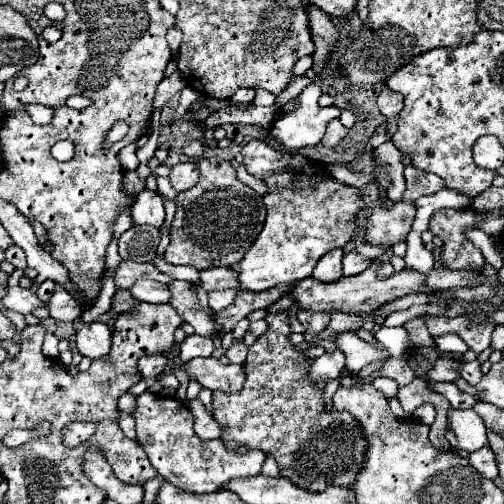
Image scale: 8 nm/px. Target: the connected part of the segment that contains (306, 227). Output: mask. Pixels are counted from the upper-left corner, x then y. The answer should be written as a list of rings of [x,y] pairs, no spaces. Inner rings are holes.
[[[252,140],[242,148],[242,156],[244,156],[244,166],[246,170],[262,180],[266,184],[266,194],[264,194],[264,204],[266,204],[266,224],[264,230],[260,232],[260,236],[256,238],[256,242],[252,244],[252,248],[248,250],[248,254],[244,256],[242,262],[238,262],[236,266],[232,266],[234,270],[238,270],[238,280],[240,280],[240,288],[244,290],[254,290],[254,292],[262,292],[268,290],[276,284],[298,284],[300,280],[308,278],[316,266],[316,262],[334,248],[344,248],[348,242],[352,242],[356,238],[358,232],[358,224],[356,224],[356,216],[364,206],[364,200],[360,198],[360,190],[354,186],[346,186],[342,182],[338,182],[332,172],[322,166],[320,162],[302,156],[298,152],[290,152],[290,150],[282,150],[282,148],[274,148],[264,140]]]

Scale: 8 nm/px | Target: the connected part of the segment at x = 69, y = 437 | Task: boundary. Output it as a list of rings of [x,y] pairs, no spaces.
[[[72,422],[62,430],[62,438],[66,446],[78,446],[86,442],[94,434],[94,424],[92,422]]]

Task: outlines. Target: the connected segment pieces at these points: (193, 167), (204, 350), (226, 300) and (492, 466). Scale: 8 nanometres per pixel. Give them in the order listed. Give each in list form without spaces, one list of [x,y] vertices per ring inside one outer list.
[[[196,162],[176,164],[176,166],[172,166],[172,172],[168,178],[176,192],[184,192],[198,182],[198,164]]]
[[[192,334],[192,336],[186,336],[186,340],[180,344],[180,358],[182,358],[182,362],[188,362],[190,358],[210,356],[212,350],[214,350],[212,338]]]
[[[234,288],[210,292],[210,294],[208,294],[208,304],[210,304],[210,308],[212,308],[214,312],[220,312],[220,310],[224,310],[226,306],[230,306],[230,304],[232,304],[232,300],[234,300],[236,292],[238,292],[238,290],[234,290]]]
[[[484,446],[482,450],[476,450],[474,454],[470,454],[470,464],[480,472],[480,474],[486,474],[486,478],[494,480],[498,476],[498,466],[496,466],[496,460],[494,460],[494,454],[488,446]]]

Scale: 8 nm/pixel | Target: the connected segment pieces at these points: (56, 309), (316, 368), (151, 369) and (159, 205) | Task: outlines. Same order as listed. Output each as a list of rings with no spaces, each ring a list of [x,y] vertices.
[[[56,284],[56,290],[54,290],[54,296],[48,304],[48,310],[50,310],[50,316],[60,322],[74,322],[84,312],[82,304],[60,284]]]
[[[338,348],[332,352],[324,352],[320,358],[314,358],[310,366],[310,380],[314,384],[326,384],[330,380],[336,380],[344,364],[344,354]]]
[[[154,354],[154,356],[142,356],[138,360],[138,372],[142,378],[158,378],[164,372],[166,366],[166,356],[164,354]]]
[[[142,190],[132,206],[134,224],[150,224],[160,228],[164,222],[164,202],[158,192]]]

